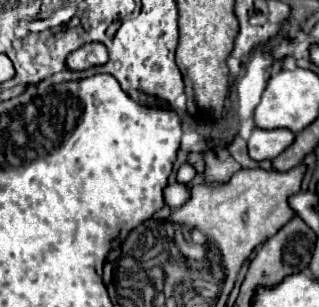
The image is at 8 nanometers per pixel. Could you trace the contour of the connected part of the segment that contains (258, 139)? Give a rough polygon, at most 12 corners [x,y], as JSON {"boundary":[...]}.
{"boundary":[[256,128],[248,140],[252,160],[274,160],[294,140],[288,128]]}

